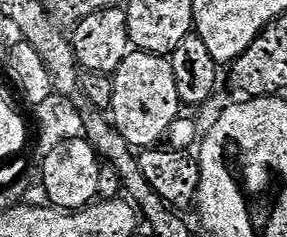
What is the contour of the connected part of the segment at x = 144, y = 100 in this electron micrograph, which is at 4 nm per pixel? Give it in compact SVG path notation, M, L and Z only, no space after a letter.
M129 52L112 77L114 97L110 108L110 117L117 133L121 133L133 150L143 151L159 146L167 138L171 125L182 117L182 102L178 93L178 80L175 69L167 56L158 53Z

